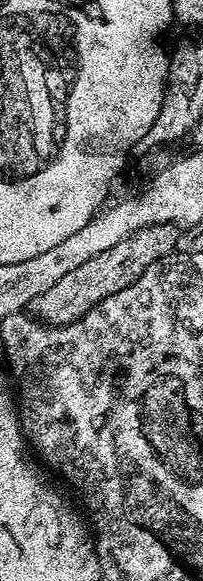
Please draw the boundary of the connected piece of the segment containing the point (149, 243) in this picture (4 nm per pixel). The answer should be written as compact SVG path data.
M176 224L147 226L123 238L123 242L111 246L111 250L103 250L103 254L95 254L95 258L83 262L83 266L69 271L59 282L55 283L55 286L48 287L43 294L39 294L33 300L32 315L42 324L54 326L75 322L83 318L87 310L99 306L103 298L111 298L111 294L119 294L119 290L131 286L131 282L135 282L135 278L139 278L143 270L151 266L151 262L159 262L164 256L170 256L173 252L178 251L178 248L179 229Z

